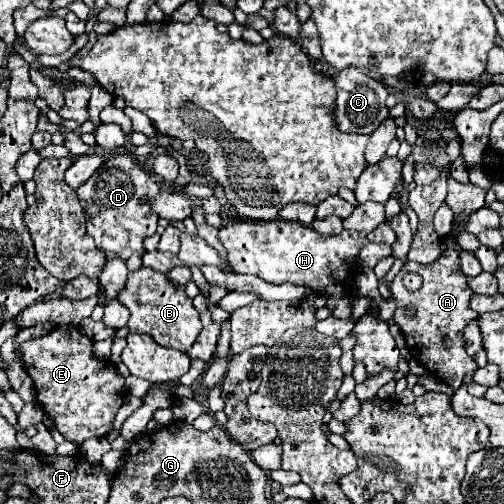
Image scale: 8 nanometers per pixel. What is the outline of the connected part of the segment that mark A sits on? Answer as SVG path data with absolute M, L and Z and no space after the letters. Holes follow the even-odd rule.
M450 236L446 240L446 252L442 258L438 258L432 264L408 262L402 266L402 270L394 276L394 280L390 284L392 298L396 300L394 322L400 326L412 358L416 362L420 362L430 372L432 378L448 384L452 390L458 390L462 386L462 378L466 372L474 372L478 368L476 362L464 350L464 338L462 338L464 326L470 320L476 320L478 314L474 310L470 310L472 292L468 288L468 278L460 270L458 252L460 252L460 246ZM410 272L422 276L422 288L416 292L408 292L402 282L402 278ZM406 304L412 304L416 308L414 318L408 318L404 314Z

